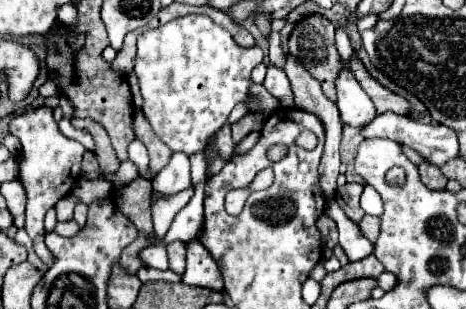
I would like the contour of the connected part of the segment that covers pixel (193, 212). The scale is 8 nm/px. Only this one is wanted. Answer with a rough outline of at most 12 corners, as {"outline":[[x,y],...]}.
{"outline":[[191,178],[195,194],[175,216],[161,244],[199,238],[205,182]]}

